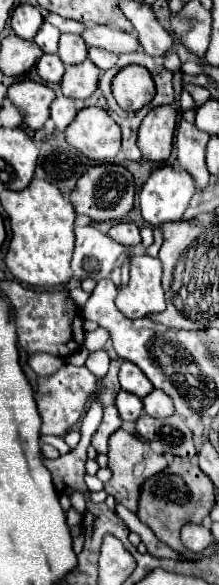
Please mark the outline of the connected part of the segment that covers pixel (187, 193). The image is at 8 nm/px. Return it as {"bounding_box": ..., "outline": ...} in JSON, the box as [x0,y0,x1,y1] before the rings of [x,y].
{"bounding_box":[139,165,195,225],"outline":[[[171,165],[155,169],[139,195],[143,221],[159,219],[161,225],[181,221],[193,195],[195,183],[187,171],[175,171]]]}

